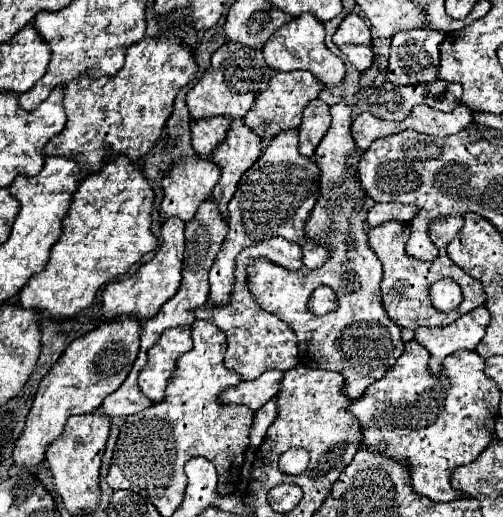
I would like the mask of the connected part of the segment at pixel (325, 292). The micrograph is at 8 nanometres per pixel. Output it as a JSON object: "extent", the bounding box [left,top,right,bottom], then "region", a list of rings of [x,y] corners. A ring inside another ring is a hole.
{"extent":[309,286,337,316],"region":[[[319,286],[309,298],[309,310],[317,316],[335,310],[335,306],[337,306],[337,298],[329,286]]]}

